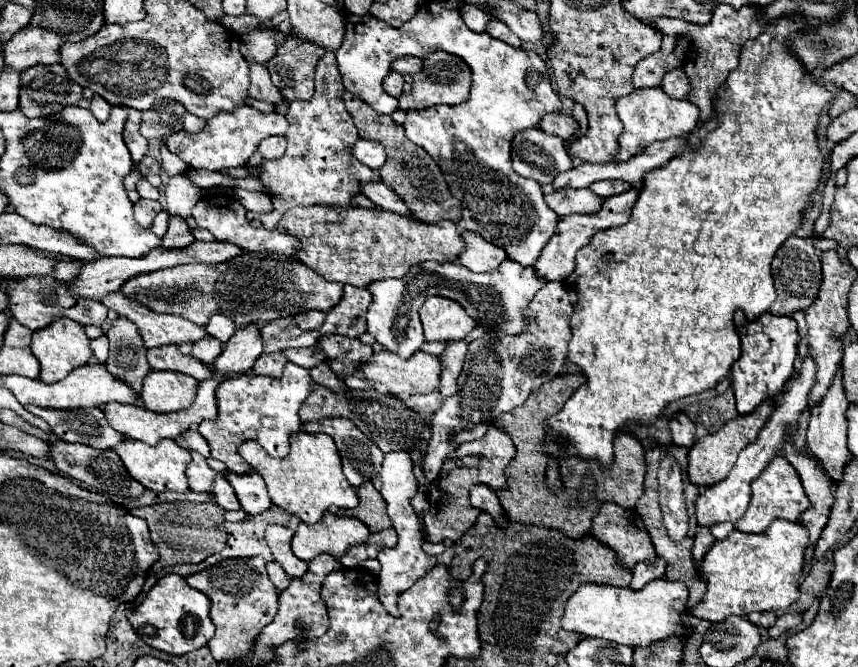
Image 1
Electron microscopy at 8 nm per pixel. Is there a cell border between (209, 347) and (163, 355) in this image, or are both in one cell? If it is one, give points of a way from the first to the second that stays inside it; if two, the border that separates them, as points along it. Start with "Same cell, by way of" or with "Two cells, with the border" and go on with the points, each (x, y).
Two cells, with the border (191, 355), (191, 357), (197, 358), (200, 362), (205, 363), (205, 365), (209, 367)

